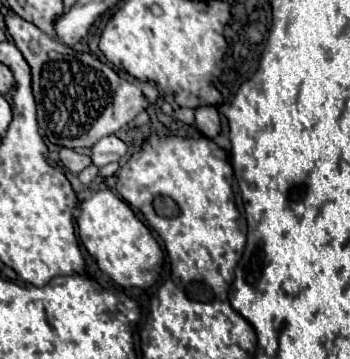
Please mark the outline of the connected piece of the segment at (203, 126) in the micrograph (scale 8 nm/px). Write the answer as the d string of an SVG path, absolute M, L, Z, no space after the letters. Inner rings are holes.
M200 107L198 111L198 127L206 137L214 137L220 131L220 119L216 107Z

